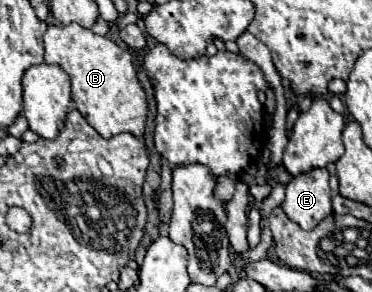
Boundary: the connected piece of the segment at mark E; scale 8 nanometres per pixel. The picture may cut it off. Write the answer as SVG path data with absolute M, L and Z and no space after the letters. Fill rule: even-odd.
M314 168L304 176L296 176L286 186L286 200L282 204L286 216L296 222L304 230L316 228L326 216L332 214L332 194L328 186L328 170L326 168Z

